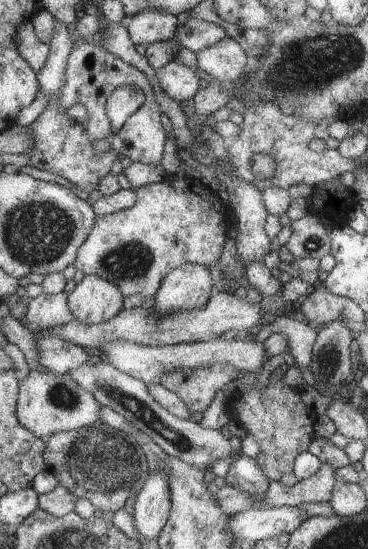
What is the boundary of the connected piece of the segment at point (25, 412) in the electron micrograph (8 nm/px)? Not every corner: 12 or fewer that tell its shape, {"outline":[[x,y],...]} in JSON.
{"outline":[[35,369],[16,416],[39,438],[100,422],[92,392],[70,374]]}

